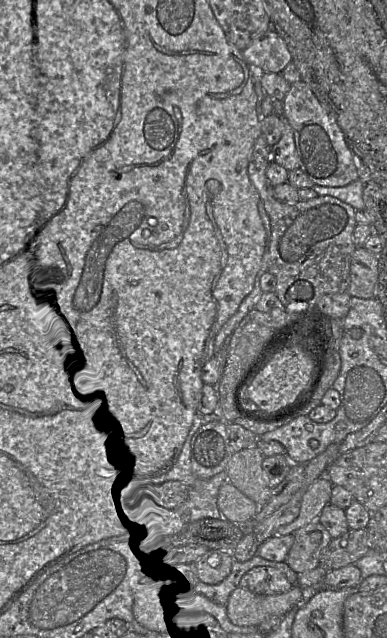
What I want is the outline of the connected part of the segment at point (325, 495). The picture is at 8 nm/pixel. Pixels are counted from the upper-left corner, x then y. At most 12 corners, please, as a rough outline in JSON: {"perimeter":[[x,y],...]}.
{"perimeter":[[326,476],[303,495],[298,517],[278,528],[276,536],[293,535],[317,521],[330,504],[332,487]]}

